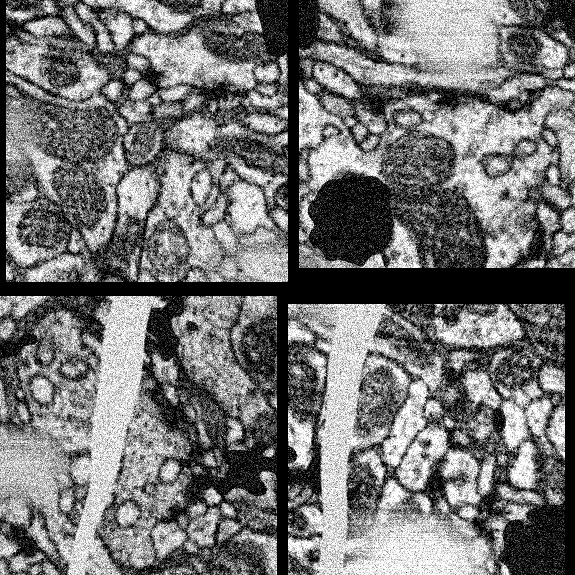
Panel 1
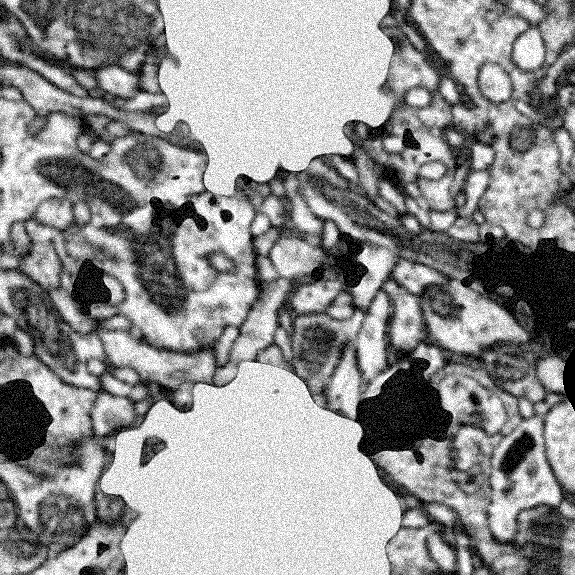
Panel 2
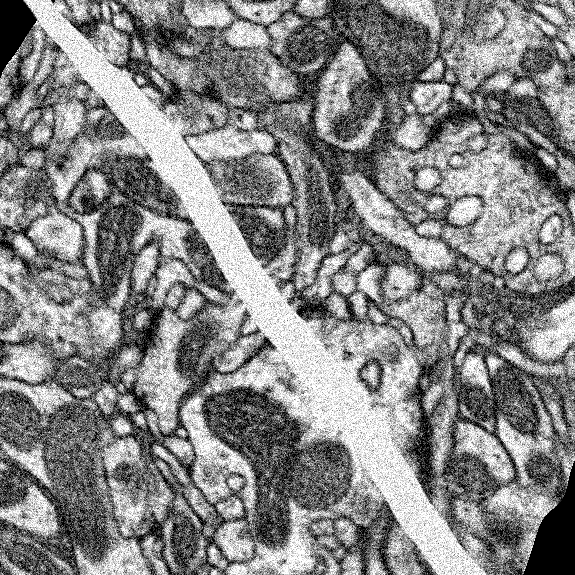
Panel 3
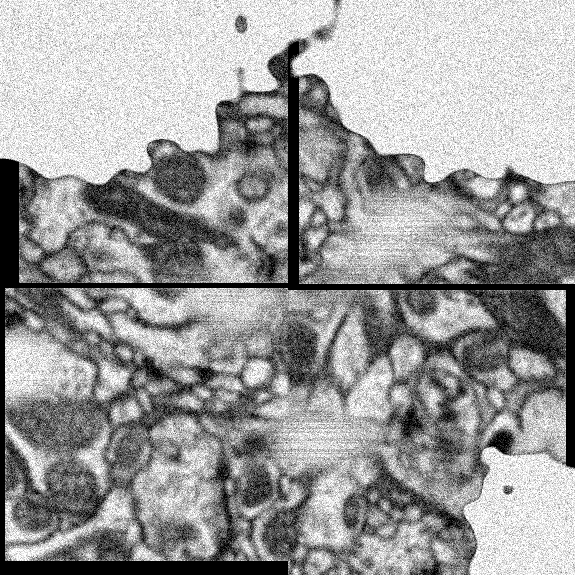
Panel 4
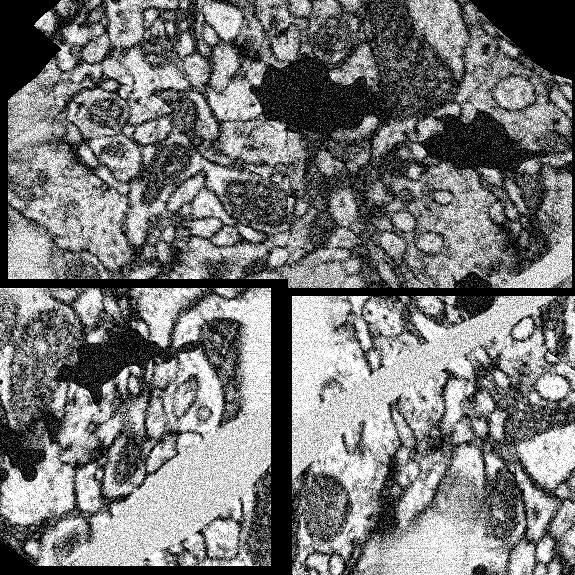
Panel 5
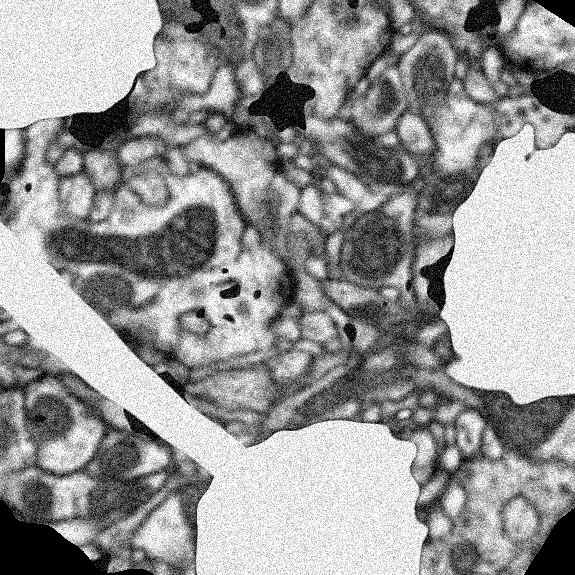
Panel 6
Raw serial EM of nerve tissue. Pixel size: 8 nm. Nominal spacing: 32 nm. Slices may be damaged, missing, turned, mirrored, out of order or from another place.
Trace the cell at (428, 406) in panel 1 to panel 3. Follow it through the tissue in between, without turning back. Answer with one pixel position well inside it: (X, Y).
(240, 120)

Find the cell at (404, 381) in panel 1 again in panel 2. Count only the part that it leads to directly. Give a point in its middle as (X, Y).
(370, 344)

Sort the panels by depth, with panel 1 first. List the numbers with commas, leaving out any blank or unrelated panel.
1, 3, 5, 6, 4, 2

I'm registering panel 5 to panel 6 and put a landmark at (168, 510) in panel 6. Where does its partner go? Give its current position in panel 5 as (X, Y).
(527, 453)

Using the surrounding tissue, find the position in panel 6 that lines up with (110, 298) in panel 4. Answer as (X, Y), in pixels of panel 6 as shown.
(171, 168)

